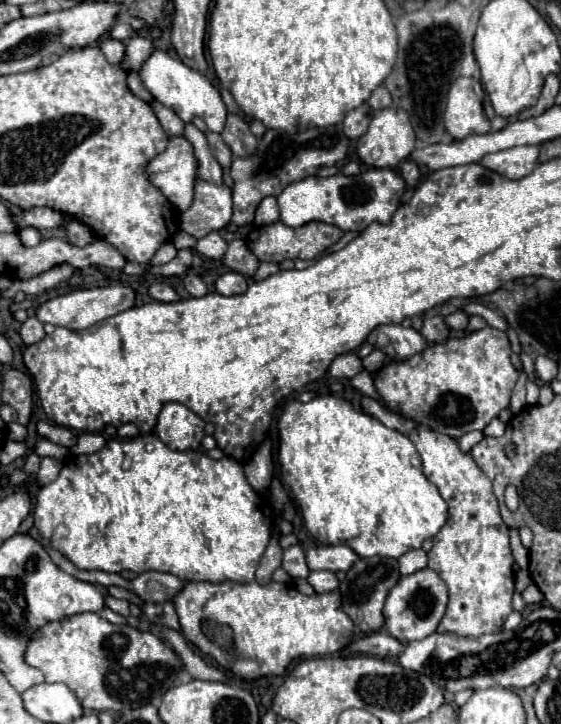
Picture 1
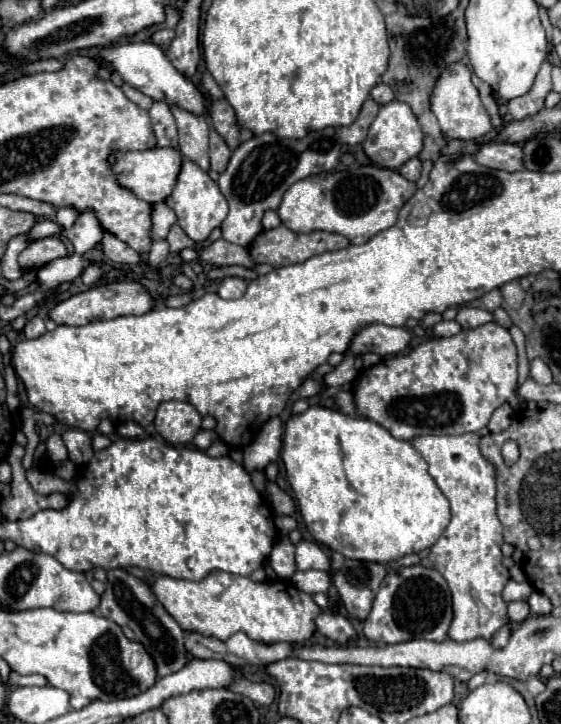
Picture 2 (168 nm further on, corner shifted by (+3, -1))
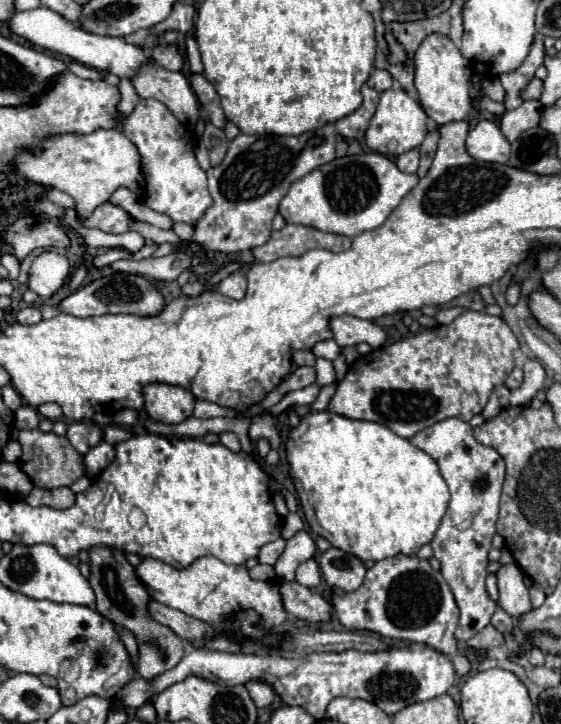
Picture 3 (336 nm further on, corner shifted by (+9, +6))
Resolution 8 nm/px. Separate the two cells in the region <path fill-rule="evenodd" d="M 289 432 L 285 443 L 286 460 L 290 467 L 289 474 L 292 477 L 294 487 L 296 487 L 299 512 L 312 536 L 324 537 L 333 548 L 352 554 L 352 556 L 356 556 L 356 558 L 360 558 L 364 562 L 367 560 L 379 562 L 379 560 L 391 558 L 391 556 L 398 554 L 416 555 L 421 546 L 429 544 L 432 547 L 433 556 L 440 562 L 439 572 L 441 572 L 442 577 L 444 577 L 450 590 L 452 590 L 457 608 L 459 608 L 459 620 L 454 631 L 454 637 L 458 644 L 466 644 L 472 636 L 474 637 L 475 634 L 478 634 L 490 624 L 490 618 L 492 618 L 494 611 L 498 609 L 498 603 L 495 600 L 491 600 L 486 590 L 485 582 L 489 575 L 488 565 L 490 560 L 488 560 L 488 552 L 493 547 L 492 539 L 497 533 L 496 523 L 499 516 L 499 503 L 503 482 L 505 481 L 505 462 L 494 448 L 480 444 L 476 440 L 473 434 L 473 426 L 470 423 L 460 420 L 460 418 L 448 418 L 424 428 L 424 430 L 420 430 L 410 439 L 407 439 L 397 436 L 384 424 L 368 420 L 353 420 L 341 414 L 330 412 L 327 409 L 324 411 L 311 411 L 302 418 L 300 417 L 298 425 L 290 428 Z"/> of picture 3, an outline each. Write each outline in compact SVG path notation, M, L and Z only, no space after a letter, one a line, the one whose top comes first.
M328 409L324 411L311 411L302 418L300 417L298 425L290 428L289 432L285 443L286 460L290 467L289 474L292 477L294 487L296 487L299 512L312 536L324 537L333 548L338 548L343 550L343 552L352 554L352 556L356 556L356 558L360 558L364 562L367 560L379 562L379 560L391 558L391 556L398 554L416 555L421 546L425 546L425 544L429 544L432 541L434 533L436 533L438 525L446 513L451 494L444 478L440 475L440 469L435 460L428 456L428 454L425 454L420 448L412 445L409 439L397 436L384 424L368 420L353 420L341 414L330 412Z
M448 418L424 428L414 434L409 442L435 460L451 494L446 513L429 546L440 562L439 572L452 590L459 608L454 637L458 644L464 645L490 624L490 618L498 609L498 603L491 600L485 582L489 575L488 552L497 533L505 462L494 448L480 444L473 434L473 426L460 418Z

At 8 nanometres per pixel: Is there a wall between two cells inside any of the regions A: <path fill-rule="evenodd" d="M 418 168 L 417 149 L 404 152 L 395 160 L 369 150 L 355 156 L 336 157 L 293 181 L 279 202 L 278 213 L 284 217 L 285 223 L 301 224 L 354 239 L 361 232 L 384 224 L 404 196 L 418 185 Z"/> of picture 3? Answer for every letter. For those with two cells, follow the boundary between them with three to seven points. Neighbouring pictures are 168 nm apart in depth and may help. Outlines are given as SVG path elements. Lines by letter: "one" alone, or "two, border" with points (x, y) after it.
A: two, border (394, 160), (395, 165), (402, 171), (416, 173)

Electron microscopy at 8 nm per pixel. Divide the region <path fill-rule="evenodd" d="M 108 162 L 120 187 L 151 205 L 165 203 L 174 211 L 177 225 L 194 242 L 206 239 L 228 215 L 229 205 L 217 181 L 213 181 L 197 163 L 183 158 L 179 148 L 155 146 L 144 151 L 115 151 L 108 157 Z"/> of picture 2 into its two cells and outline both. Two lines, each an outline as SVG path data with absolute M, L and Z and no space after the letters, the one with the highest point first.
M155 146L144 151L115 151L108 157L108 162L110 162L112 172L114 172L115 179L120 184L120 187L128 189L138 199L154 205L154 203L164 202L172 189L174 189L182 158L179 148Z
M182 158L174 189L163 203L174 211L177 225L194 242L206 239L214 228L219 228L229 212L229 205L220 192L217 181L213 181L207 171L202 170L197 163L186 158Z

